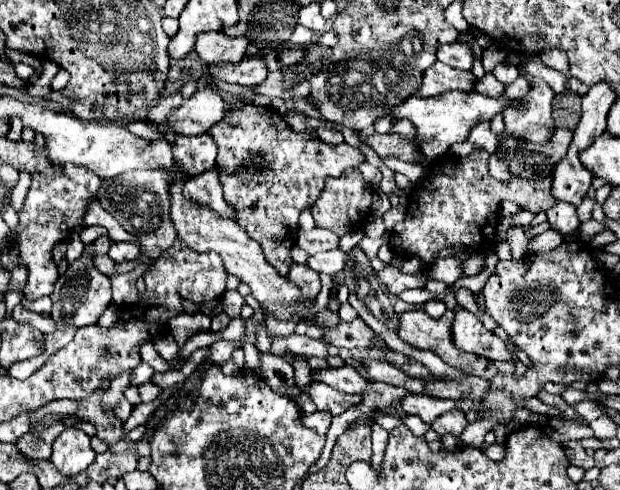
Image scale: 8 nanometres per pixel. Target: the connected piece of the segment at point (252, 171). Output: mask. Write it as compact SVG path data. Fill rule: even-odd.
M257 105L231 111L227 119L211 127L211 137L218 147L216 162L222 168L220 180L227 205L235 209L239 227L261 245L267 263L285 275L291 265L289 249L295 243L301 211L319 199L327 175L341 175L347 167L359 167L365 153L349 143L327 145L307 133L295 133L281 113L275 111L273 115L273 111Z

